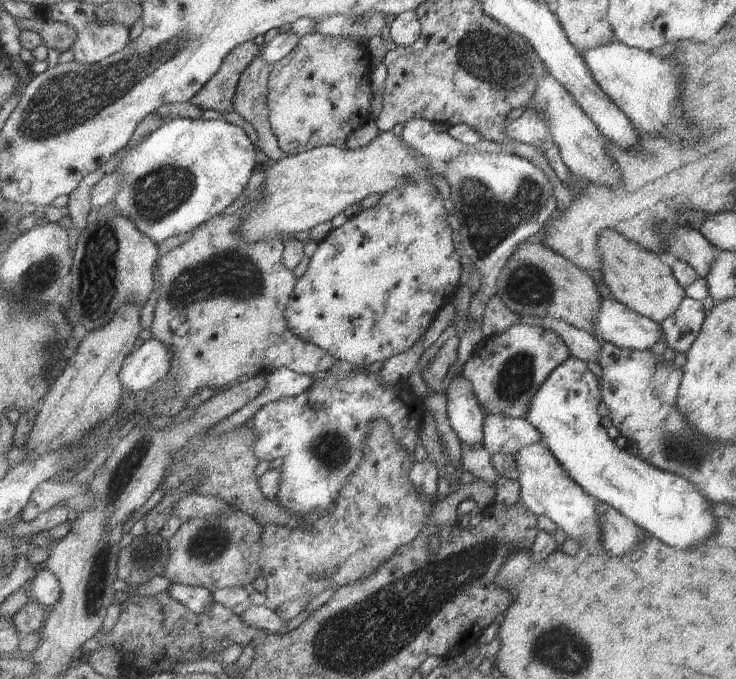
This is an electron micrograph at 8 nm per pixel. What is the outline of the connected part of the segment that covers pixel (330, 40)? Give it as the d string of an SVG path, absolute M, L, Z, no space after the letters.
M313 33L300 37L297 48L293 49L293 52L289 53L283 60L276 62L272 66L272 74L269 83L268 105L270 108L270 120L272 124L273 132L276 133L279 144L287 154L297 154L305 150L311 150L315 147L325 146L325 144L333 144L347 149L347 138L351 136L351 132L355 132L357 128L365 126L369 120L375 120L373 112L371 112L371 106L373 106L374 90L372 87L372 70L373 64L371 63L371 52L365 44L355 44L351 39L347 37L332 37L324 35L323 33Z

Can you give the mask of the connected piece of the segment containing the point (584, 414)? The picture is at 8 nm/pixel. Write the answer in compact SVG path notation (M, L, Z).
M571 356L543 383L540 391L531 401L526 419L542 432L543 443L557 457L569 476L585 489L585 492L595 499L610 504L645 532L653 532L657 538L663 536L661 540L665 540L665 544L669 546L675 548L697 546L715 530L715 522L707 508L708 504L705 504L704 496L689 481L655 468L629 450L619 448L618 444L609 438L609 434L601 424L601 416L597 412L602 401L601 391L600 379L589 370L586 362Z

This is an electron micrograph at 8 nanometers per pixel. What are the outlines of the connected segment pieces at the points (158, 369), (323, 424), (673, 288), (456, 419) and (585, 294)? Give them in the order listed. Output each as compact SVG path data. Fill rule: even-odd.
M151 338L141 341L135 351L125 359L120 377L124 388L132 392L147 390L163 380L172 370L174 354L160 340Z
M339 362L307 392L267 403L251 420L260 462L283 458L276 501L294 514L327 510L336 503L340 490L364 459L364 436L371 421L389 421L398 443L412 453L419 444L419 412L411 412L401 396L403 390L385 388L376 373L349 372L351 365Z
M611 228L603 232L603 236L599 236L599 252L603 256L599 277L605 282L613 298L660 325L677 312L680 300L683 299L682 286L676 276L673 276L672 268L659 254L635 244L635 241L627 240L626 236Z
M463 374L453 377L446 392L447 414L461 445L485 445L486 412L476 395L474 383Z
M523 243L504 264L497 281L499 298L519 316L552 316L565 320L575 328L586 330L594 336L594 318L603 298L597 291L595 276L545 244Z

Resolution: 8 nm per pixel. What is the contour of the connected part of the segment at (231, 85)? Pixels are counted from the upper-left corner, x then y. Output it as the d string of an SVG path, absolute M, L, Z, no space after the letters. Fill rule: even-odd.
M249 41L239 45L220 66L220 71L190 100L189 103L201 107L203 110L214 110L222 117L229 112L235 112L234 98L238 91L242 74L245 69L253 62L255 57L262 54L263 46L255 44L254 41Z

